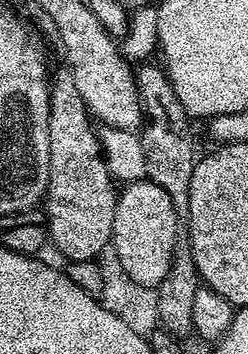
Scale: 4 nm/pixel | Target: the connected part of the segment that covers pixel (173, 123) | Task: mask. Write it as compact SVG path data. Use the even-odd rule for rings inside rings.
M145 62L136 69L138 102L143 113L139 135L143 142L145 174L149 183L159 186L171 198L177 215L176 248L173 251L171 270L157 287L160 327L176 336L192 331L193 301L200 285L200 276L191 254L189 242L189 191L195 163L193 140L189 137L191 117L183 110L168 76L160 67Z

